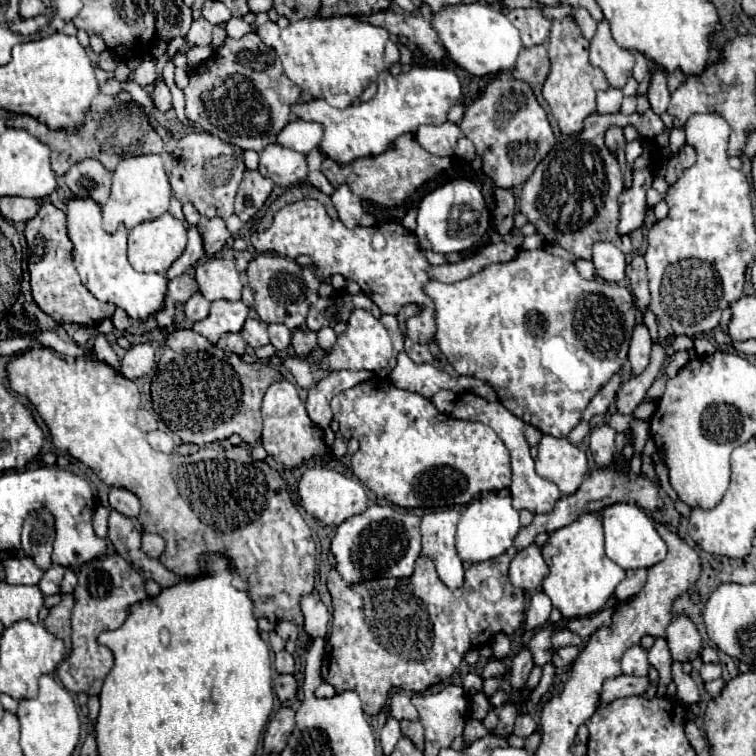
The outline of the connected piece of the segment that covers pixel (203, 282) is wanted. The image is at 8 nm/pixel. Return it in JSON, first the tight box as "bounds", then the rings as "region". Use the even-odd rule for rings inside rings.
{"bounds":[195,258,243,300],"region":[[[209,258],[195,266],[199,292],[207,300],[241,300],[243,284],[235,264],[225,258]]]}

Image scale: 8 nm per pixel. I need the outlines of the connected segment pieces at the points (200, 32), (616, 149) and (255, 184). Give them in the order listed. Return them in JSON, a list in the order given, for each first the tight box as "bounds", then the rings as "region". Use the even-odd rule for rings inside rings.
[{"bounds":[185,18,213,46],"region":[[[199,18],[191,24],[191,30],[187,32],[185,40],[189,46],[207,46],[211,44],[211,30],[213,26],[205,18]]]},{"bounds":[605,128,631,188],"region":[[[609,128],[607,134],[605,134],[605,144],[607,148],[613,152],[613,156],[617,158],[621,170],[623,170],[623,176],[625,176],[625,188],[631,186],[631,166],[627,164],[625,160],[625,138],[623,138],[623,130],[621,128]]]},{"bounds":[235,170,273,222],"region":[[[245,170],[243,182],[235,198],[235,214],[243,222],[247,222],[251,216],[259,212],[259,208],[269,198],[271,190],[273,190],[273,182],[269,178],[263,178],[257,170]]]}]

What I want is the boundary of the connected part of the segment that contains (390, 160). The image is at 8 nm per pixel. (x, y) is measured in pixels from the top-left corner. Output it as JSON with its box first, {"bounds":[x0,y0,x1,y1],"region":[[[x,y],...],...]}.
{"bounds":[321,136,451,208],"region":[[[401,136],[395,142],[395,148],[371,156],[371,158],[361,158],[351,162],[349,166],[339,166],[335,160],[325,158],[321,164],[321,172],[333,186],[347,184],[353,194],[357,194],[363,200],[371,200],[381,208],[391,208],[403,204],[423,182],[431,180],[437,176],[441,170],[451,168],[451,158],[447,156],[435,156],[419,146],[419,142],[413,136]]]}

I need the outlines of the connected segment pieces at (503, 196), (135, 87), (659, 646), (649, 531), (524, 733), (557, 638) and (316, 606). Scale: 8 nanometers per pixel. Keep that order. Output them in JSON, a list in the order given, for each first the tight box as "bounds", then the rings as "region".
[{"bounds":[495,188,515,236],"region":[[[497,188],[495,190],[495,228],[501,236],[507,236],[513,230],[513,214],[515,214],[515,196],[511,190]]]},{"bounds":[123,82,155,110],"region":[[[129,82],[129,84],[125,84],[123,86],[129,94],[131,94],[131,98],[137,102],[137,104],[143,104],[143,108],[149,108],[149,110],[153,110],[155,106],[153,106],[153,102],[151,102],[151,96],[139,86],[139,84],[135,84],[135,82]]]},{"bounds":[649,638,671,696],"region":[[[655,638],[653,648],[649,650],[649,664],[657,668],[659,672],[659,684],[657,684],[657,696],[665,694],[667,684],[671,682],[671,652],[665,638]]]},{"bounds":[601,504,667,570],"region":[[[613,504],[601,512],[605,528],[605,552],[623,570],[629,568],[649,568],[661,562],[667,554],[667,546],[655,530],[655,522],[637,504]]]},{"bounds":[513,714,537,738],"region":[[[519,714],[519,716],[517,716],[517,720],[515,720],[515,730],[513,730],[515,736],[527,738],[527,736],[531,736],[535,730],[537,730],[537,724],[533,722],[533,718],[531,718],[529,714]]]},{"bounds":[551,628,581,650],"region":[[[561,628],[561,630],[557,630],[557,632],[553,634],[551,642],[553,642],[553,648],[559,650],[559,648],[563,648],[563,646],[579,646],[579,644],[581,644],[581,638],[579,638],[577,634],[571,634],[571,630]]]},{"bounds":[301,594,329,638],"region":[[[313,594],[301,598],[301,610],[305,616],[305,632],[311,638],[325,638],[329,622],[327,606]]]}]

